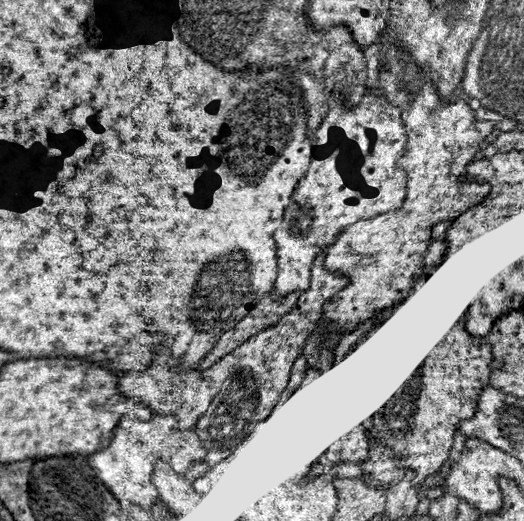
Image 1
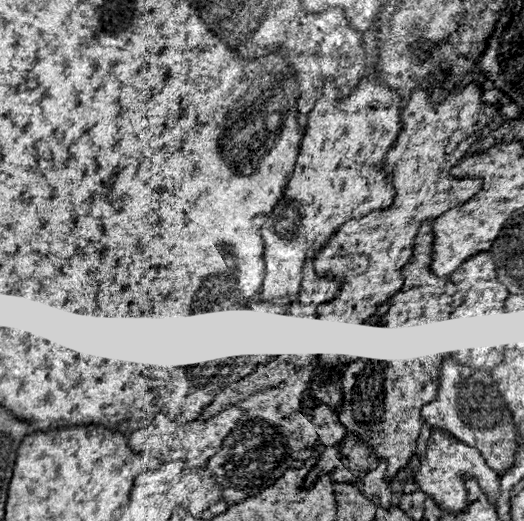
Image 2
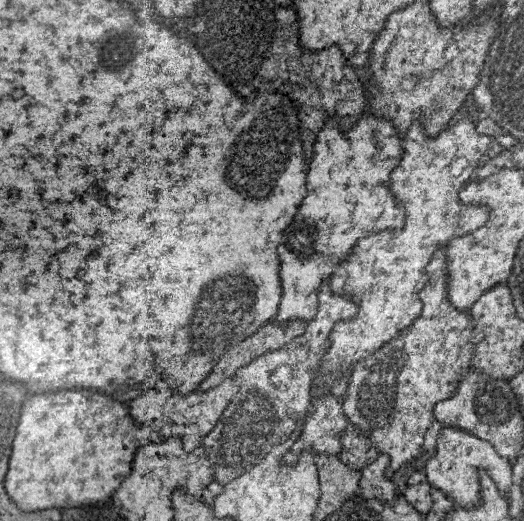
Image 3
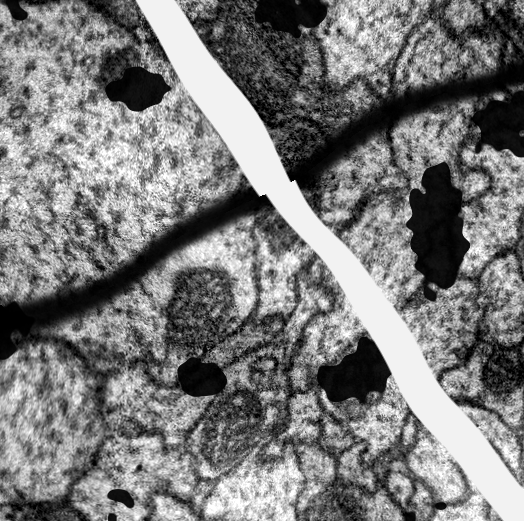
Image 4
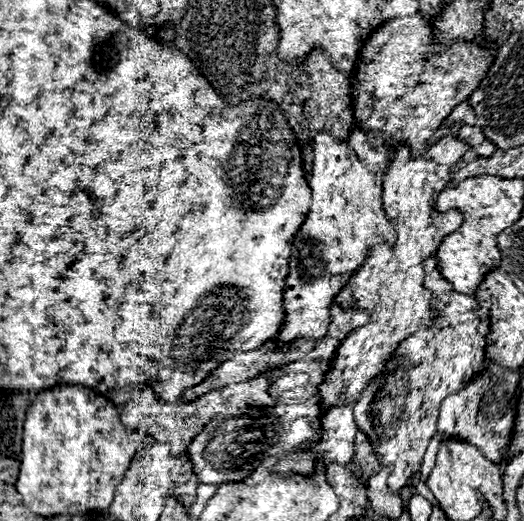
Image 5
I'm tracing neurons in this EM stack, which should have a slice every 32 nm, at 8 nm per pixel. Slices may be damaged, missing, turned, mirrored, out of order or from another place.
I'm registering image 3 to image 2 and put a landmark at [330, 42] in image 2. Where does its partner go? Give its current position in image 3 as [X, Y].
[330, 76]

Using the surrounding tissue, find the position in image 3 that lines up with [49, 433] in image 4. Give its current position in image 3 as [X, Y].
[89, 451]

